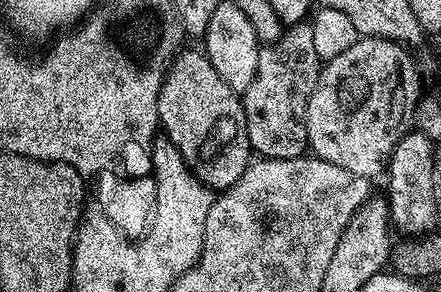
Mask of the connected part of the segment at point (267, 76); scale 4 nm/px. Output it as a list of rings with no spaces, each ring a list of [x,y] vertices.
[[[309,21],[286,26],[274,43],[261,48],[259,69],[255,73],[255,81],[251,81],[251,85],[247,85],[247,89],[243,93],[249,146],[258,156],[266,159],[299,159],[306,154],[309,147],[305,114],[323,66],[319,53],[315,53],[312,28],[313,24]]]

